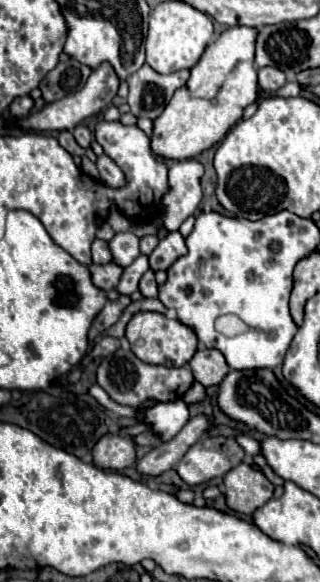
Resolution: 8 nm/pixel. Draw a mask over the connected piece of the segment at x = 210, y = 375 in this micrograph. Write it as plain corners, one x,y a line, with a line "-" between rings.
209,348
197,350
197,354
189,362
189,366
193,370
195,380
199,384
203,384
205,388
217,386
229,372
229,366
227,366
223,354
219,350
209,350

